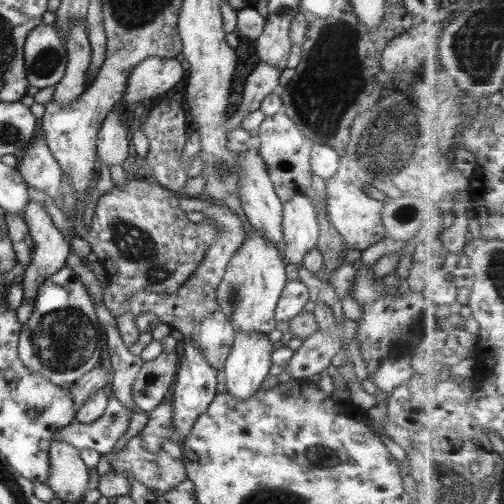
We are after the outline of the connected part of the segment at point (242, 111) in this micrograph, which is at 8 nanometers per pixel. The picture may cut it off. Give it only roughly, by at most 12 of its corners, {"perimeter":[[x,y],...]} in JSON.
{"perimeter":[[264,62],[244,83],[242,103],[226,117],[238,128],[279,85],[282,73]]}

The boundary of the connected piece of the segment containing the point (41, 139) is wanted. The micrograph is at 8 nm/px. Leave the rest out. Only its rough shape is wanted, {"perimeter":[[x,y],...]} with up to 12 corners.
{"perimeter":[[39,131],[17,168],[59,200],[63,170]]}

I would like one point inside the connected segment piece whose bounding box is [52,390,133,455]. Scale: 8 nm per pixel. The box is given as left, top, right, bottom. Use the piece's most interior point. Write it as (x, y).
(101, 435)

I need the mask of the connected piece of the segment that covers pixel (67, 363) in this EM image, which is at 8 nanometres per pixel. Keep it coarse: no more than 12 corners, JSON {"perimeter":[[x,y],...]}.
{"perimeter":[[80,276],[42,287],[19,335],[29,372],[72,388],[106,331]]}

